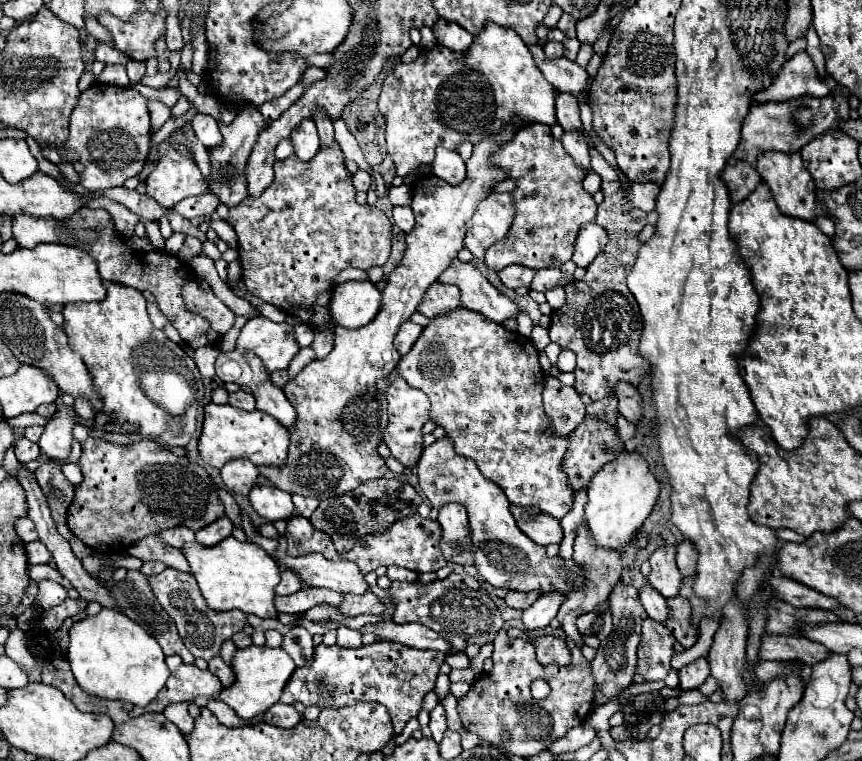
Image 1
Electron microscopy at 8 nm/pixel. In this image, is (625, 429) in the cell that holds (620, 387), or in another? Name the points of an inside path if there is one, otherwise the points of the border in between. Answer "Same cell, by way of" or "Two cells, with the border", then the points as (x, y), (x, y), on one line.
Two cells, with the border (618, 413), (621, 413), (623, 416), (625, 416), (627, 420), (629, 420), (629, 422), (632, 422), (635, 425)

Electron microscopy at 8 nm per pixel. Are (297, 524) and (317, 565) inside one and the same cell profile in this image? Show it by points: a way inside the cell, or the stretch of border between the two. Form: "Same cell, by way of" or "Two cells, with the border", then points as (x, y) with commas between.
Two cells, with the border (284, 536), (287, 538), (286, 547), (288, 553), (294, 557), (319, 553), (329, 560), (339, 561), (340, 559)

